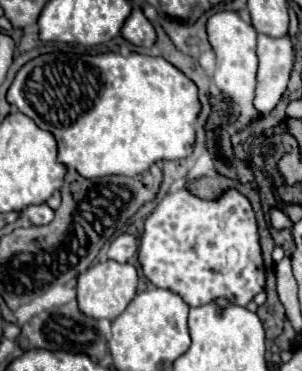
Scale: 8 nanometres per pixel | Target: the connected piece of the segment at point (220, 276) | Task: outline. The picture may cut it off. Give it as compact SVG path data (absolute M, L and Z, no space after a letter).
M187 188L165 194L145 220L137 256L151 286L175 292L187 306L209 304L217 298L245 306L265 288L255 214L249 200L235 190L213 202L193 196Z

